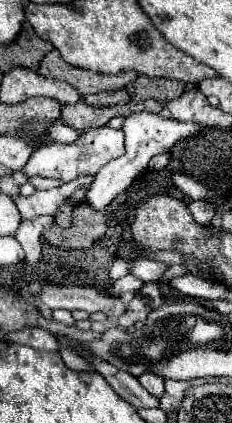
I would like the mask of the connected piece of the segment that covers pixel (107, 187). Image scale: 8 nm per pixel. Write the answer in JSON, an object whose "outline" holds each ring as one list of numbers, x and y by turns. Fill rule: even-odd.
{"outline":[[139,112,139,114,131,114,125,120,123,132,125,132,125,154,117,160,111,160,107,166,103,166,97,174,95,174,95,182,87,192,87,202,91,204,93,210,103,210,107,208,149,164,151,156,155,154,163,154,167,152,175,142,179,140,187,140,187,138,195,138,201,130,205,130,207,126,201,124,191,124,191,122,177,122,177,120,167,120,159,114,147,114,147,112]]}

